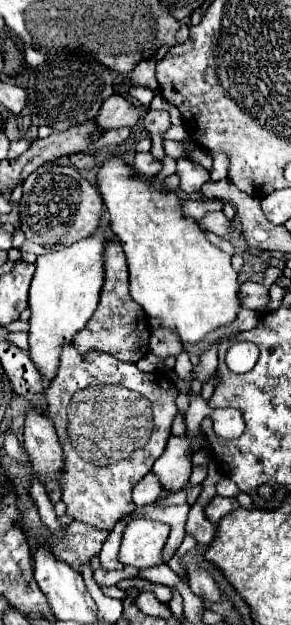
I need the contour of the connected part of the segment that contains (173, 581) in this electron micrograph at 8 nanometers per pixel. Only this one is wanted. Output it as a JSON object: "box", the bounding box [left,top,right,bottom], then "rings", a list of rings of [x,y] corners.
{"box":[138,565,192,597],"rings":[[[156,565],[156,567],[146,567],[146,569],[140,569],[138,579],[144,579],[144,581],[152,581],[152,583],[160,583],[160,585],[166,585],[166,587],[176,587],[180,591],[182,597],[188,597],[192,595],[188,583],[182,583],[180,577],[168,567],[168,565]]]}

